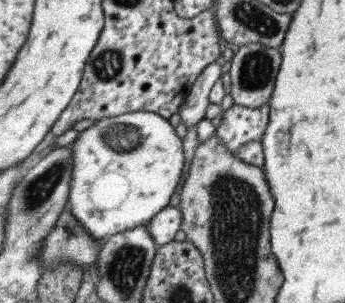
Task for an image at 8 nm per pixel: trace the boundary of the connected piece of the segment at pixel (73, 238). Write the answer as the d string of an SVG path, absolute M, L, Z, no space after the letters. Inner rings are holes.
M64 209L52 230L41 240L35 257L40 262L40 272L54 270L60 264L72 264L83 274L93 267L96 275L96 255L103 240L91 240L87 230Z

